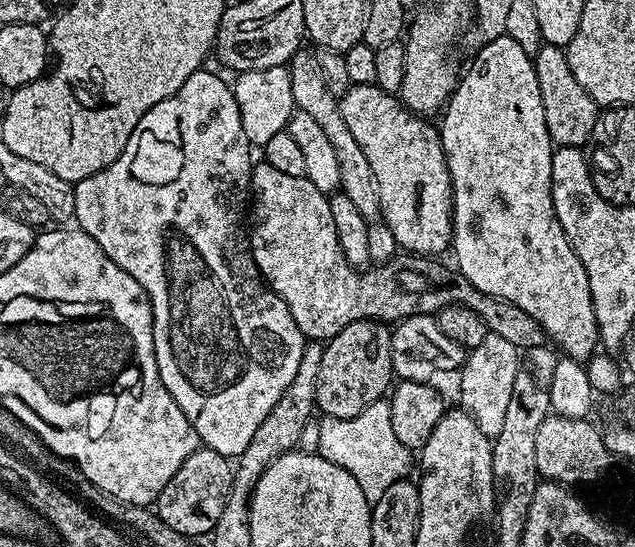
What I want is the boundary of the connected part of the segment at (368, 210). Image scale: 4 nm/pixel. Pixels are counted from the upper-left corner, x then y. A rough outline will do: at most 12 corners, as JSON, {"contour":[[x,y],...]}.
{"contour":[[305,49],[287,64],[294,108],[323,129],[340,194],[380,220],[371,161]]}

